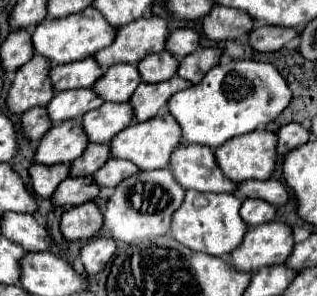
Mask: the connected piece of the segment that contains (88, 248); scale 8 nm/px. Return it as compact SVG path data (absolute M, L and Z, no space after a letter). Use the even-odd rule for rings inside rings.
M91 239L79 253L79 259L83 263L83 275L99 273L113 257L115 249L117 245L111 239Z

